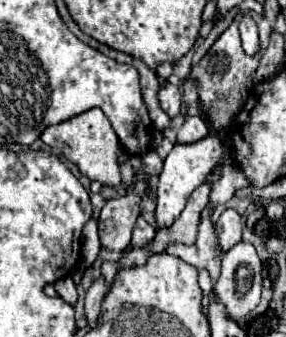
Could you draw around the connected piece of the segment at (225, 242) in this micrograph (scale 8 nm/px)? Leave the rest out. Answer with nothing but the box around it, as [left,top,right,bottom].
[217,209,243,251]

